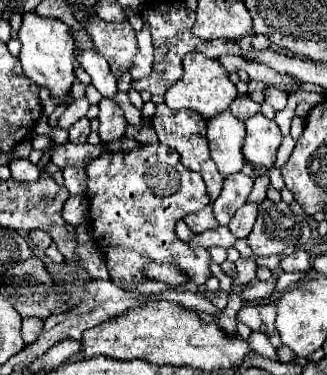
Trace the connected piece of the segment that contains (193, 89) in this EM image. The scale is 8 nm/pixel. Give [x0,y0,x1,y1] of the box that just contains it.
[166,54,238,118]

